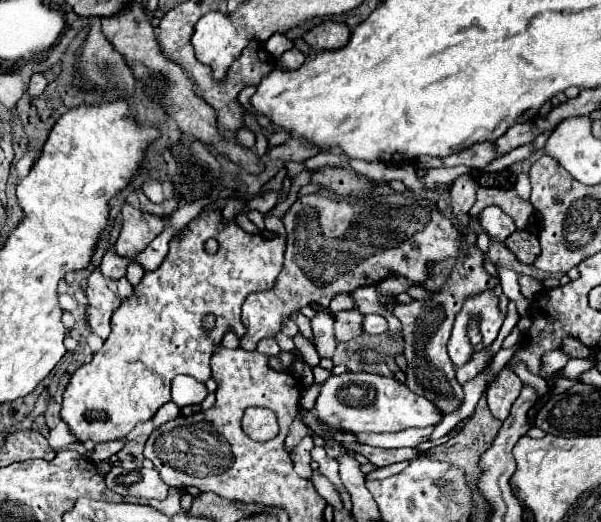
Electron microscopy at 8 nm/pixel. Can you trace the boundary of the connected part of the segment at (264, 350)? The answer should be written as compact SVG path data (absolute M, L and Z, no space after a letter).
M261 339L259 345L257 345L257 351L259 351L261 355L275 357L275 355L279 355L279 345L277 345L275 339Z

